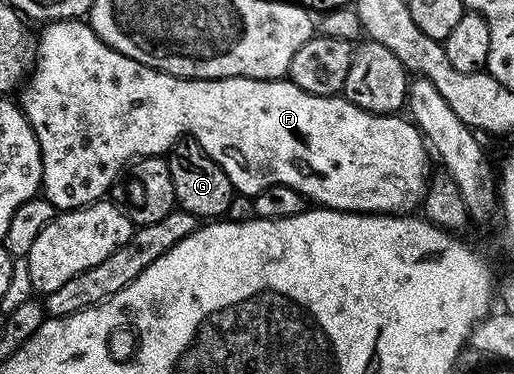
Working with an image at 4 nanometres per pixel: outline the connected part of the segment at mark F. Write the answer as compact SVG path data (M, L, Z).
M80 20L53 22L45 25L43 30L44 35L40 38L40 55L37 58L35 55L34 58L34 73L27 79L18 102L24 115L28 117L28 123L35 128L36 136L40 140L40 151L44 155L46 171L46 198L57 211L82 210L86 206L95 206L97 202L105 201L111 195L108 193L111 192L112 185L120 177L122 177L121 179L125 177L129 167L141 160L171 155L177 149L175 146L187 134L193 134L200 141L199 149L224 169L226 176L233 184L235 193L237 195L245 194L249 200L259 198L261 194L275 186L291 186L293 190L303 194L307 199L312 201L313 198L316 201L313 203L326 210L342 210L345 214L396 216L401 212L415 211L412 210L415 206L423 207L430 194L430 181L428 182L428 150L430 151L430 146L420 127L409 121L407 117L404 119L404 116L371 114L358 108L344 96L323 98L307 94L302 92L302 88L295 86L291 80L258 82L249 78L227 78L217 82L194 82L187 78L170 78L168 75L160 73L159 70L152 70L148 66L142 66L140 63L130 60L125 54L119 54L105 42L97 39L96 31L92 29L91 25Z

